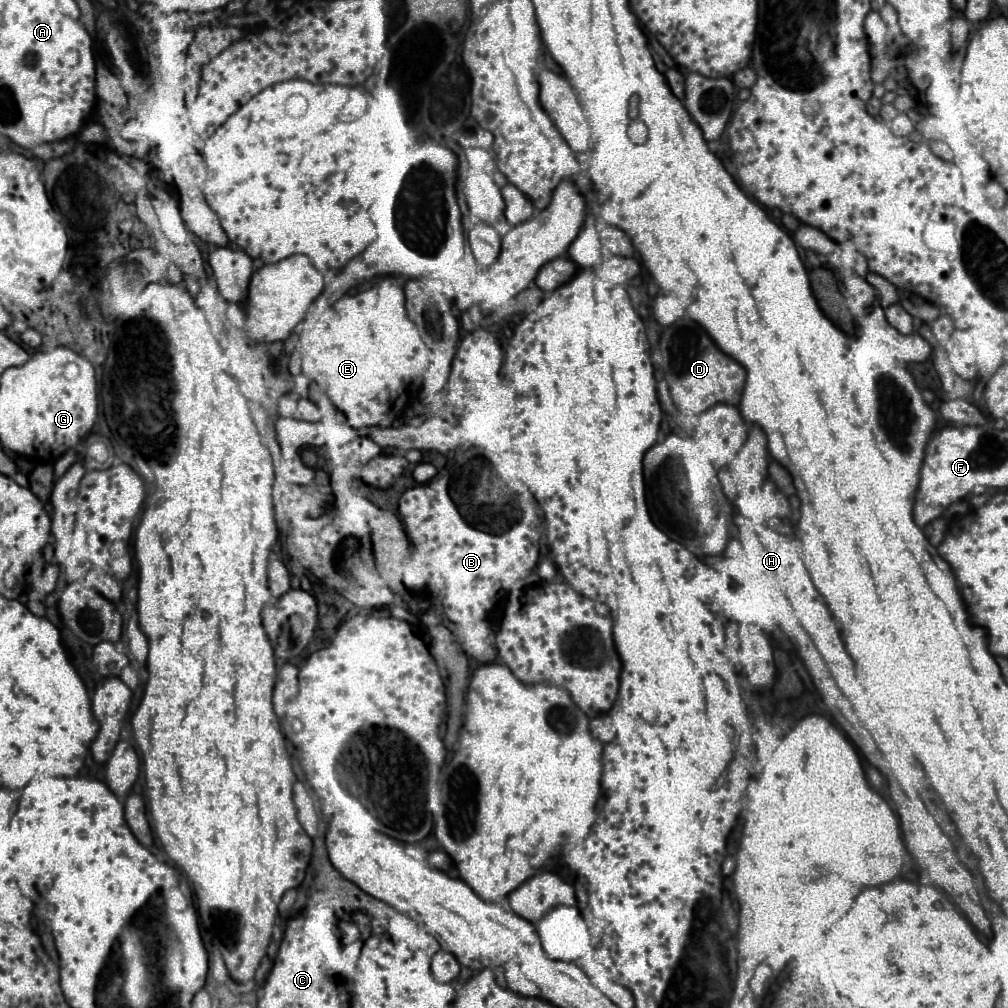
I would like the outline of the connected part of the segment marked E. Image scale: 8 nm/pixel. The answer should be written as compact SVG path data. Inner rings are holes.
M386 276L364 292L342 296L318 318L316 326L308 334L306 356L326 376L326 396L346 414L348 424L354 428L372 424L390 426L394 422L394 400L404 394L412 382L420 380L428 366L428 348L404 308L404 282L404 276Z

